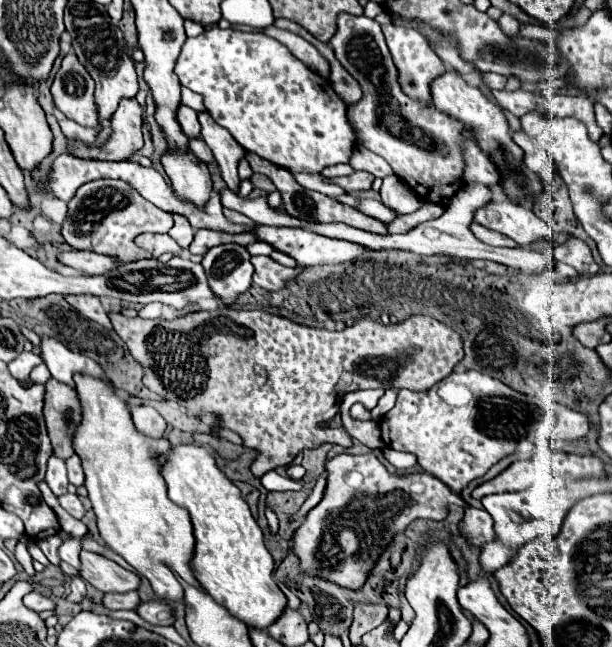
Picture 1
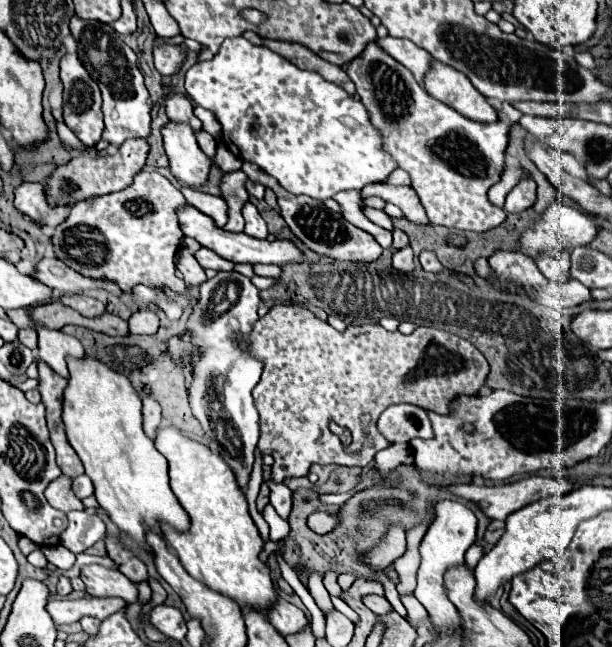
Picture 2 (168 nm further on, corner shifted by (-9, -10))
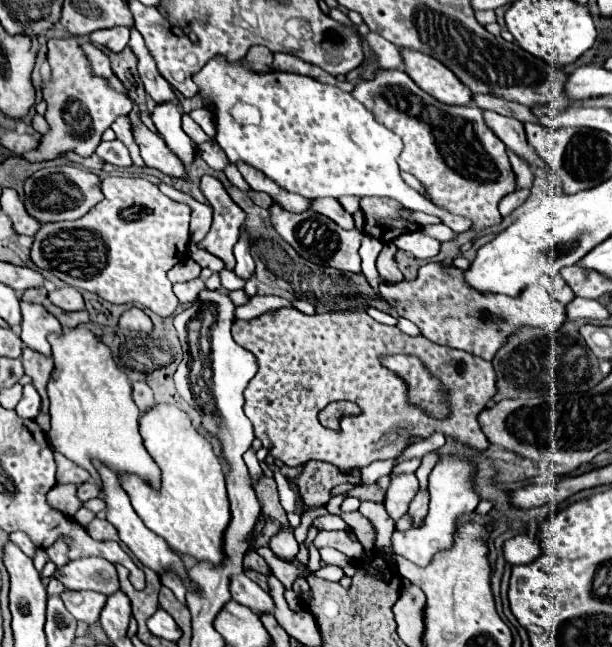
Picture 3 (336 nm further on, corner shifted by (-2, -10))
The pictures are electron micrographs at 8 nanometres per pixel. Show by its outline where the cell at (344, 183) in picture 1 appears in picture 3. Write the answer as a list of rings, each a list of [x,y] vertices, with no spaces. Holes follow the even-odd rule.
[[[361,198],[359,202],[365,226],[363,232],[381,240],[383,244],[393,242],[397,236],[407,232],[417,232],[421,224],[403,216],[403,206],[397,200],[387,198]]]

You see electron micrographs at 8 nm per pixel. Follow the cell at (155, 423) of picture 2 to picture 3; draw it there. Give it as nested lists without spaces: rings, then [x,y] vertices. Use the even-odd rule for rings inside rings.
[[[133,382],[133,400],[141,412],[147,412],[147,408],[155,404],[153,392],[147,382]]]

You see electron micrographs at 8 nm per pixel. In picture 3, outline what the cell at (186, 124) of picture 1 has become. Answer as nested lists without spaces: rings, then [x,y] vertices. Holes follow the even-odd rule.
[[[135,28],[131,30],[129,48],[131,48],[133,54],[137,56],[137,72],[139,72],[139,78],[141,78],[141,82],[143,82],[145,92],[147,92],[157,104],[169,102],[169,100],[177,100],[173,88],[171,88],[171,86],[167,84],[167,80],[159,74],[153,56],[151,56],[149,50],[145,48],[143,36],[141,36]]]

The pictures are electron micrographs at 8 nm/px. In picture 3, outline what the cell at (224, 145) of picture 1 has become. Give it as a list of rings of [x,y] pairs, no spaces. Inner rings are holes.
[[[241,236],[233,250],[235,250],[235,258],[237,258],[235,274],[247,282],[251,276],[255,276],[255,262],[253,262],[251,252],[249,252],[249,240],[247,240],[247,236]]]

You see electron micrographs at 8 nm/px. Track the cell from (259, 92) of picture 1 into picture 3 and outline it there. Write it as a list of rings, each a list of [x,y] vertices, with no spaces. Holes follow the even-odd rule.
[[[223,56],[209,60],[209,64],[205,64],[199,74],[195,74],[195,82],[199,82],[201,98],[207,98],[215,106],[215,116],[217,116],[215,142],[223,148],[229,162],[243,160],[253,168],[261,170],[271,180],[275,180],[287,192],[295,192],[305,198],[321,198],[321,196],[341,198],[347,194],[359,198],[387,196],[399,200],[405,208],[435,214],[439,218],[445,216],[441,208],[431,204],[427,198],[423,198],[419,192],[415,192],[411,186],[403,182],[401,170],[397,166],[397,158],[403,150],[403,142],[399,140],[399,136],[389,128],[381,126],[377,120],[373,120],[373,114],[359,100],[339,90],[337,86],[321,84],[309,76],[299,76],[289,72],[257,74],[243,68],[241,62],[229,64]],[[237,102],[245,102],[261,110],[261,122],[245,126],[237,124],[229,114],[229,110]]]

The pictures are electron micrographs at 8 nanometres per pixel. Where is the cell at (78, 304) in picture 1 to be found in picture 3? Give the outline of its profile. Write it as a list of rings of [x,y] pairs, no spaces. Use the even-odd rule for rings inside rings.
[[[65,286],[65,288],[59,288],[59,290],[53,290],[47,294],[47,300],[63,310],[83,310],[85,304],[83,304],[83,298],[81,294],[71,288],[71,286]]]

